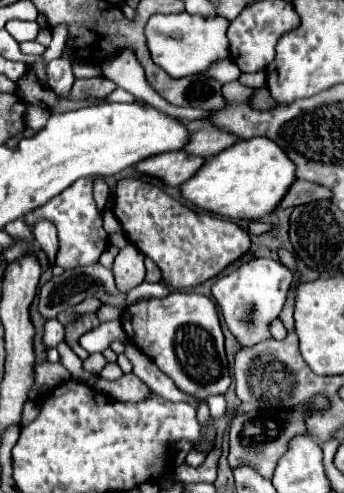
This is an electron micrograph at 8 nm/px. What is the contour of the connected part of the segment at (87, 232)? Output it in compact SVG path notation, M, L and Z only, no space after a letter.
M80 179L72 183L72 187L64 189L60 195L56 195L48 205L42 205L40 209L32 211L26 223L34 225L38 217L50 219L58 227L58 265L68 271L76 269L80 265L92 265L92 261L98 261L100 255L108 247L108 235L102 229L102 215L96 209L94 197L92 197L92 179Z

